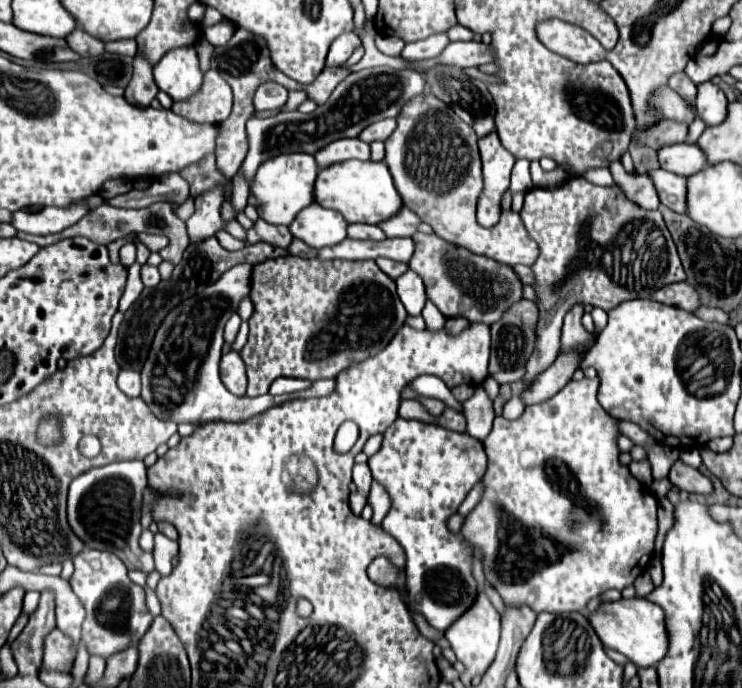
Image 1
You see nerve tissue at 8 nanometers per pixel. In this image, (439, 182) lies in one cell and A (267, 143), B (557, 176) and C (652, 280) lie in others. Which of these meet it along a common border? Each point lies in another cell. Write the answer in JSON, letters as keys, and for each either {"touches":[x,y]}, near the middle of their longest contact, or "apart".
{"A":{"touches":[409,100]},"B":"apart","C":{"touches":[529,238]}}

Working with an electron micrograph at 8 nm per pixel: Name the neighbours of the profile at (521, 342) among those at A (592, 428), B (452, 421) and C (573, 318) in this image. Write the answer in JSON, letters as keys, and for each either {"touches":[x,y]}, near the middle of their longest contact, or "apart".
{"A":"apart","B":"apart","C":"apart"}

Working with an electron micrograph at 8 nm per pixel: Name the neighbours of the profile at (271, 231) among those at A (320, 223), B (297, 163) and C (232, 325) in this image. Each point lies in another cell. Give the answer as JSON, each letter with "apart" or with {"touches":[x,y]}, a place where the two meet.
{"A":{"touches":[290,232]},"B":{"touches":[273,223]},"C":"apart"}

